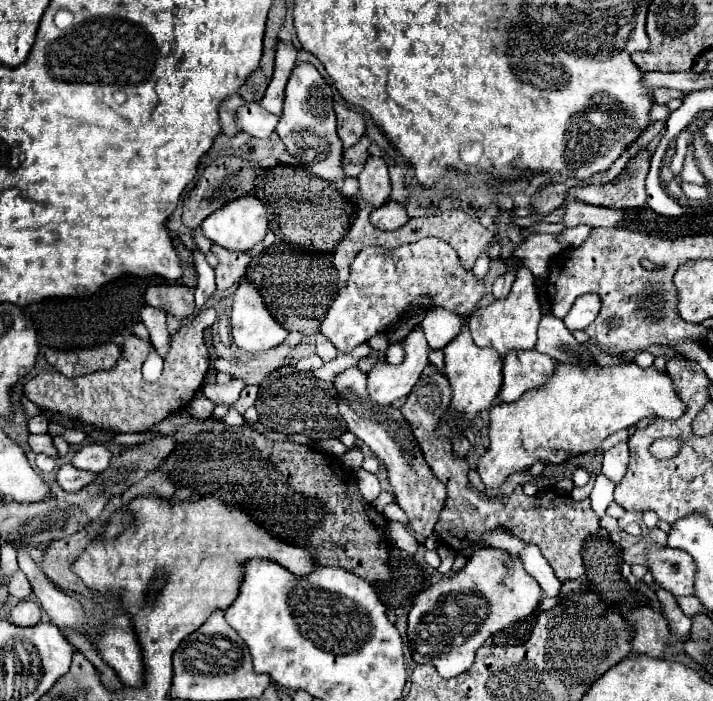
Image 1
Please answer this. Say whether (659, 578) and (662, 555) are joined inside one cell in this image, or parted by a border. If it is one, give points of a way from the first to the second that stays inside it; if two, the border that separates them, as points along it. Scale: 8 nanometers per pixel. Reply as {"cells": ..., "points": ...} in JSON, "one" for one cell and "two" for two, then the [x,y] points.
{"cells":"one","points":[[656,560]]}

